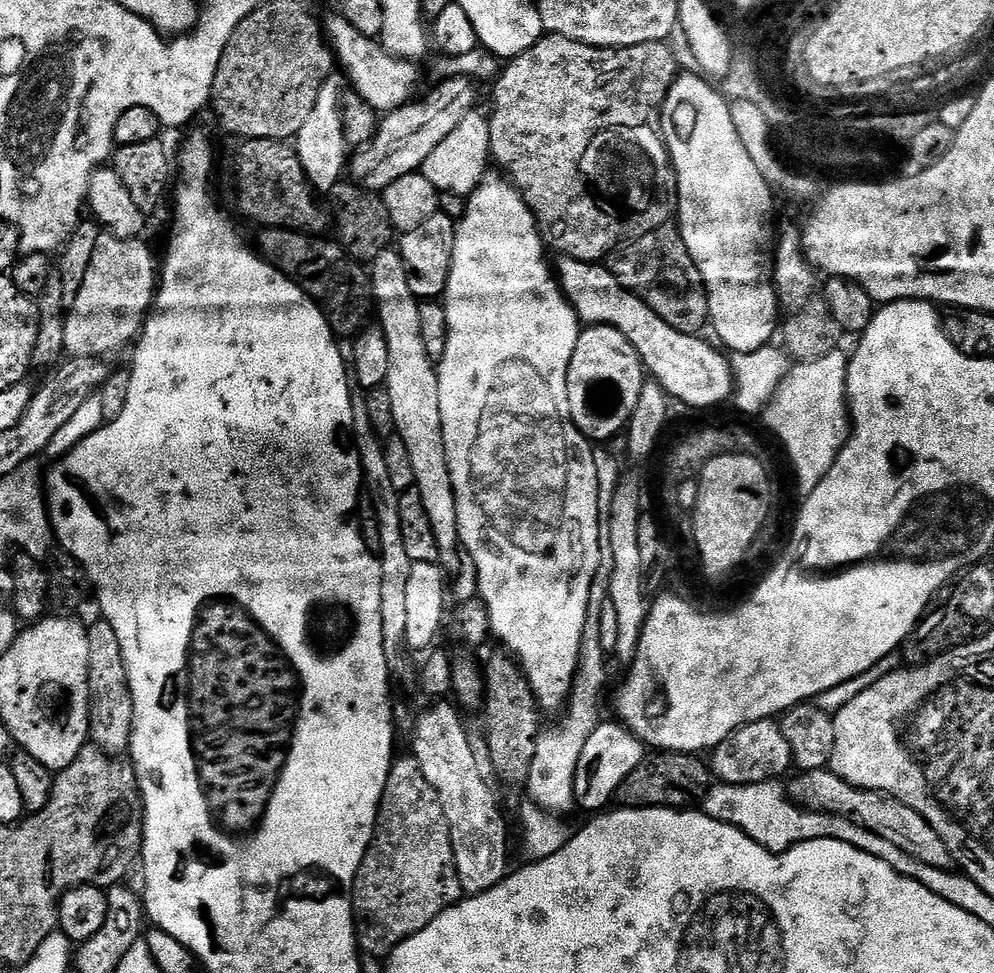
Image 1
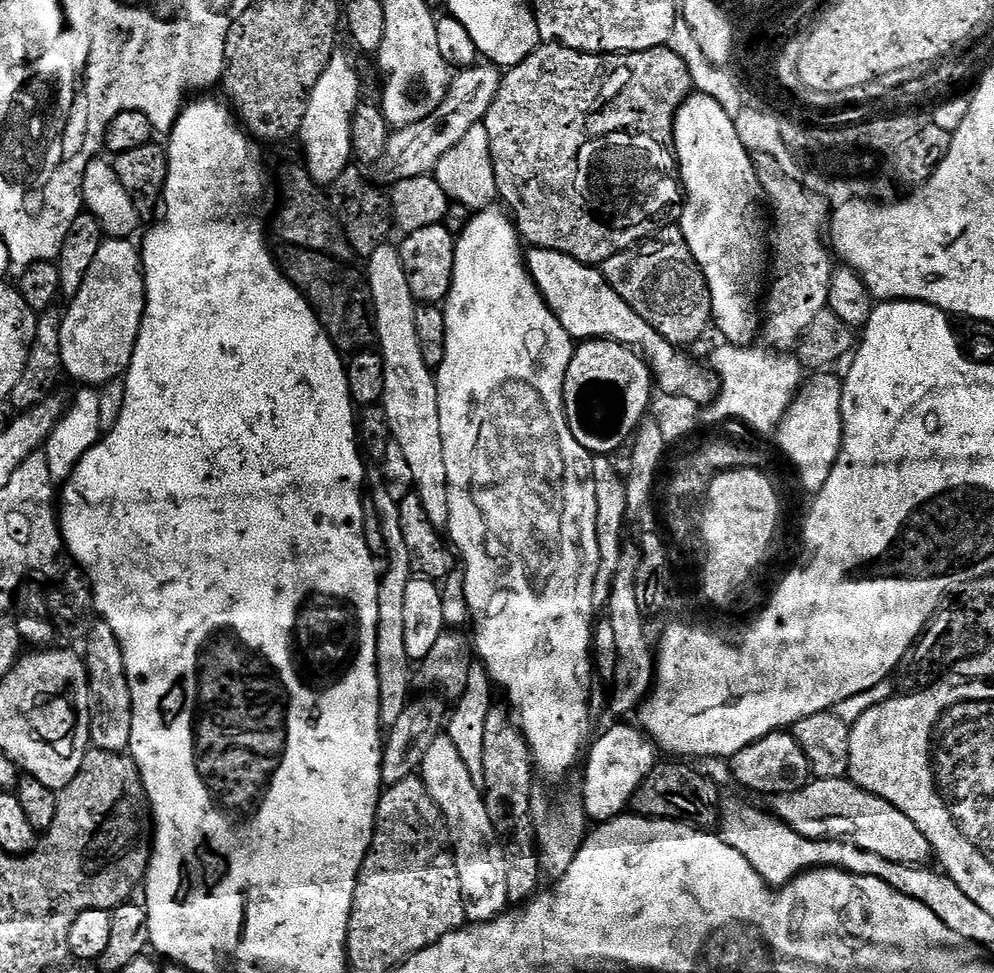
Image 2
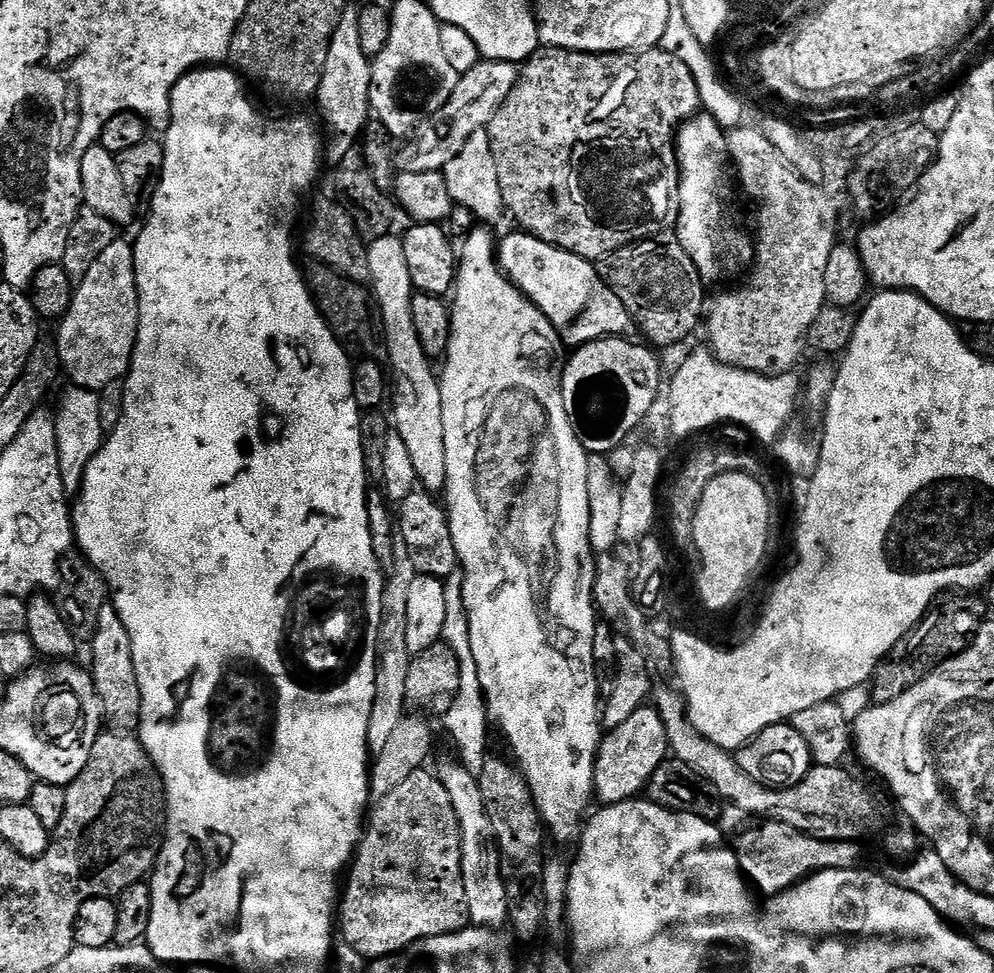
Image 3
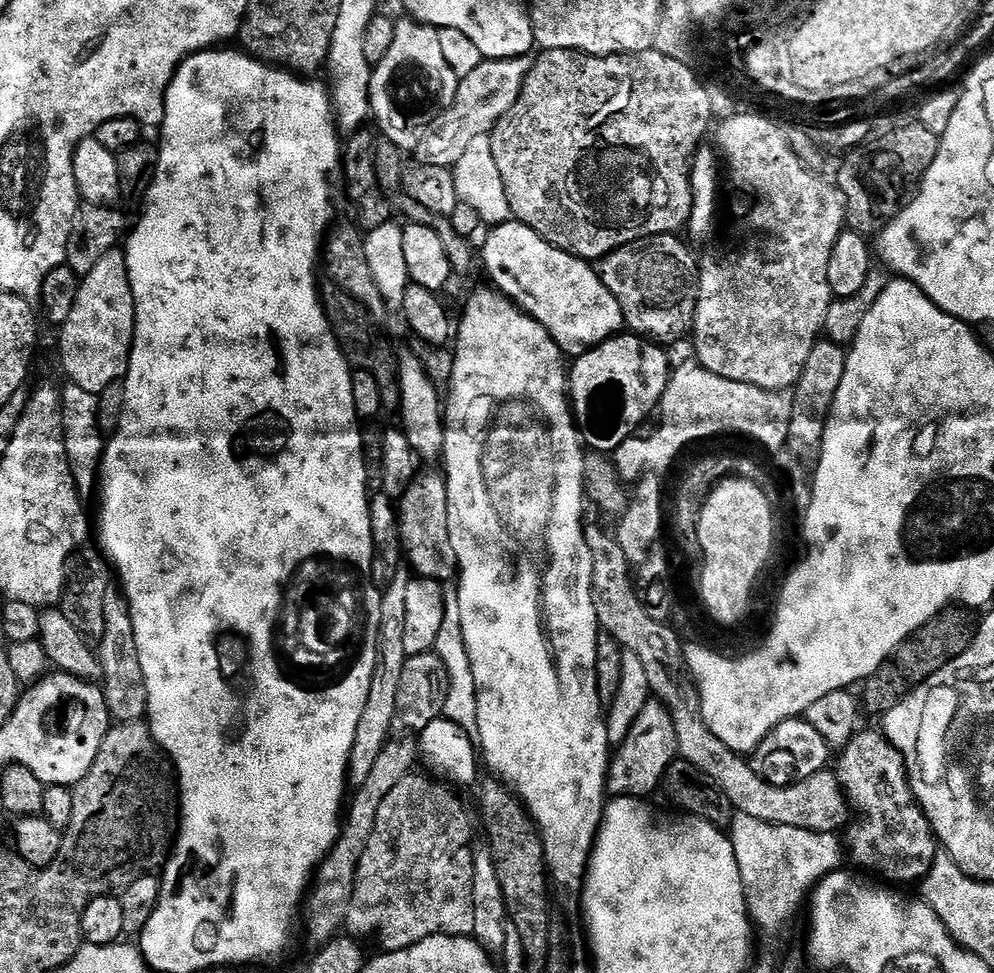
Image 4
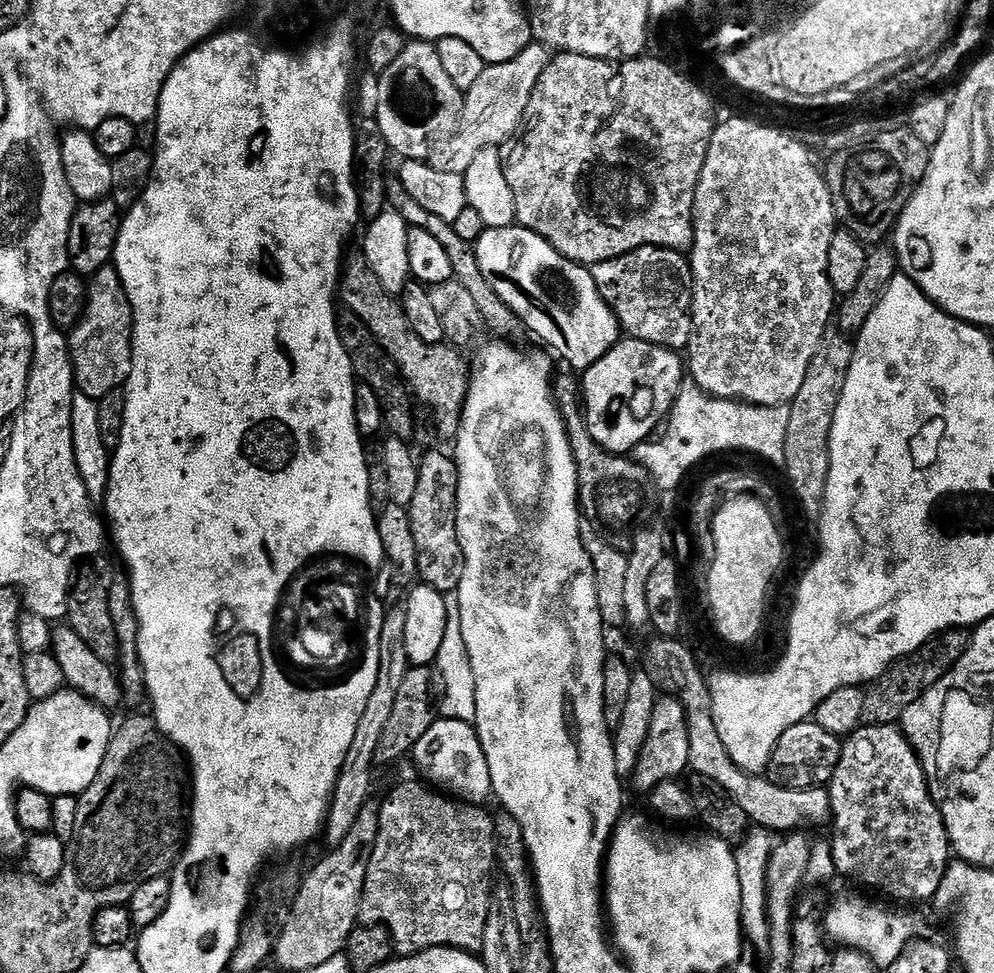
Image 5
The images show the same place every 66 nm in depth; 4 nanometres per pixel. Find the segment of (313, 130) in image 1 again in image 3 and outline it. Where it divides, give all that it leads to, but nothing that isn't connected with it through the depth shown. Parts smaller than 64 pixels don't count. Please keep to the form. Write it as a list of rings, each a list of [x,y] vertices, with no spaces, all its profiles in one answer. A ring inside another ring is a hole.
[[[349,4],[344,8],[338,28],[331,38],[329,53],[323,67],[319,90],[316,95],[318,110],[324,122],[324,158],[329,165],[349,159],[355,142],[364,131],[371,115],[369,88],[372,85],[370,58],[362,50],[359,41],[358,14],[360,8]]]

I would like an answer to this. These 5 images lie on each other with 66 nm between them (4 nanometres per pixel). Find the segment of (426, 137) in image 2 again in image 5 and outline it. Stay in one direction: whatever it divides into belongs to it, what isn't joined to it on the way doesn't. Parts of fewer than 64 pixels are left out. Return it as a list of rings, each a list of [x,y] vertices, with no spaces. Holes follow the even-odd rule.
[[[533,42],[522,50],[522,54],[518,54],[510,62],[487,65],[482,76],[463,93],[464,107],[460,109],[458,134],[449,135],[443,142],[437,143],[432,151],[428,153],[426,157],[427,163],[431,164],[432,168],[439,172],[463,176],[470,166],[470,162],[474,162],[474,157],[478,155],[478,150],[503,145],[503,140],[509,139],[508,141],[511,141],[517,135],[521,125],[525,123],[528,115],[528,103],[534,94],[534,86],[538,84],[538,78],[546,70],[549,59],[549,49],[542,44]]]

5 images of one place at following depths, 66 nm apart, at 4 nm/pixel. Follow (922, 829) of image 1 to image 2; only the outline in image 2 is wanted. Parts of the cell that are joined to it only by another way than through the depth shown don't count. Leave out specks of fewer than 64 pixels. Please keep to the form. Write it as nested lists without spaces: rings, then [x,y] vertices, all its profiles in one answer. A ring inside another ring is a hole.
[[[824,774],[821,780],[809,779],[791,790],[773,795],[771,811],[795,832],[809,838],[839,838],[851,842],[865,853],[873,852],[873,857],[882,860],[922,862],[926,856],[933,855],[922,830],[918,830],[918,826],[914,826],[914,822],[910,822],[910,818],[906,818],[898,806],[886,802],[886,798],[878,794],[860,788],[843,775],[832,775],[836,774]]]

